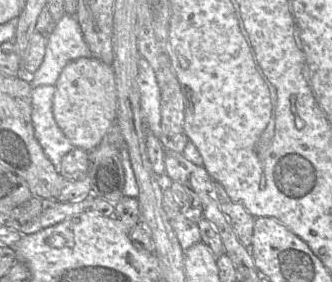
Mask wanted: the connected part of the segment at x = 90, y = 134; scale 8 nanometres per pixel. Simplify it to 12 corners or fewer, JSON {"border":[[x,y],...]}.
{"border":[[78,58],[62,70],[54,119],[91,151],[116,123],[112,66]]}

